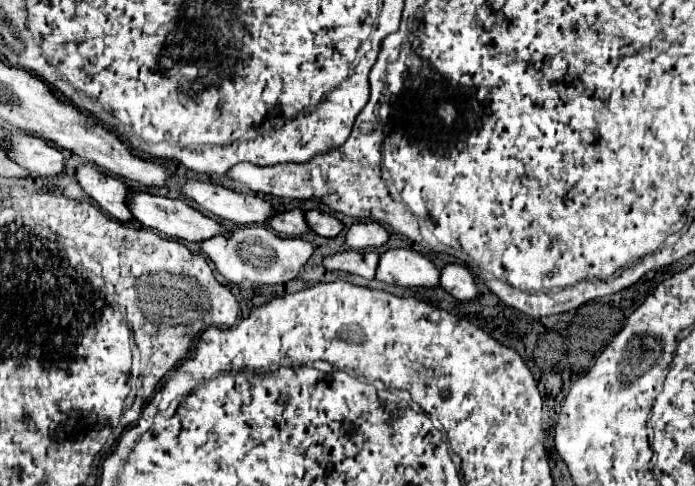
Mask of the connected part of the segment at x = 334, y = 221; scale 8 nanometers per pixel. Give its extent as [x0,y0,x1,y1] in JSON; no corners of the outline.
[307,210,343,238]

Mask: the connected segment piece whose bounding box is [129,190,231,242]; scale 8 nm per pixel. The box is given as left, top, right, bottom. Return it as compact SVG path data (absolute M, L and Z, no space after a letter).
M131 190L129 196L129 208L133 212L133 216L149 230L157 230L165 236L171 238L179 238L179 240L187 240L187 242L203 242L209 240L213 236L225 234L231 236L231 230L227 230L223 224L215 222L213 218L201 214L199 210L187 206L183 200L171 200L171 198L163 198L163 196L153 196L149 192L135 192Z

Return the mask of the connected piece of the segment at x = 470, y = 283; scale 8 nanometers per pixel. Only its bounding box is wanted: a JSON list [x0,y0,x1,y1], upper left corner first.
[441,264,477,302]

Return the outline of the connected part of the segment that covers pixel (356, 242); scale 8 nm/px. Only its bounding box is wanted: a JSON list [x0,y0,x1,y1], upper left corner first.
[345,222,389,250]

